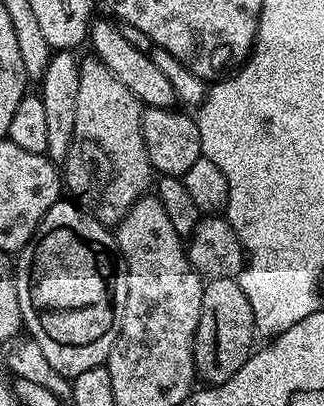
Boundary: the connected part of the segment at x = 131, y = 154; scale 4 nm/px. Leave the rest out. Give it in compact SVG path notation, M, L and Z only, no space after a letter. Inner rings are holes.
M92 55L86 57L80 62L75 131L63 162L63 185L68 196L100 225L116 227L151 185L151 166L141 130L143 106L103 62Z

